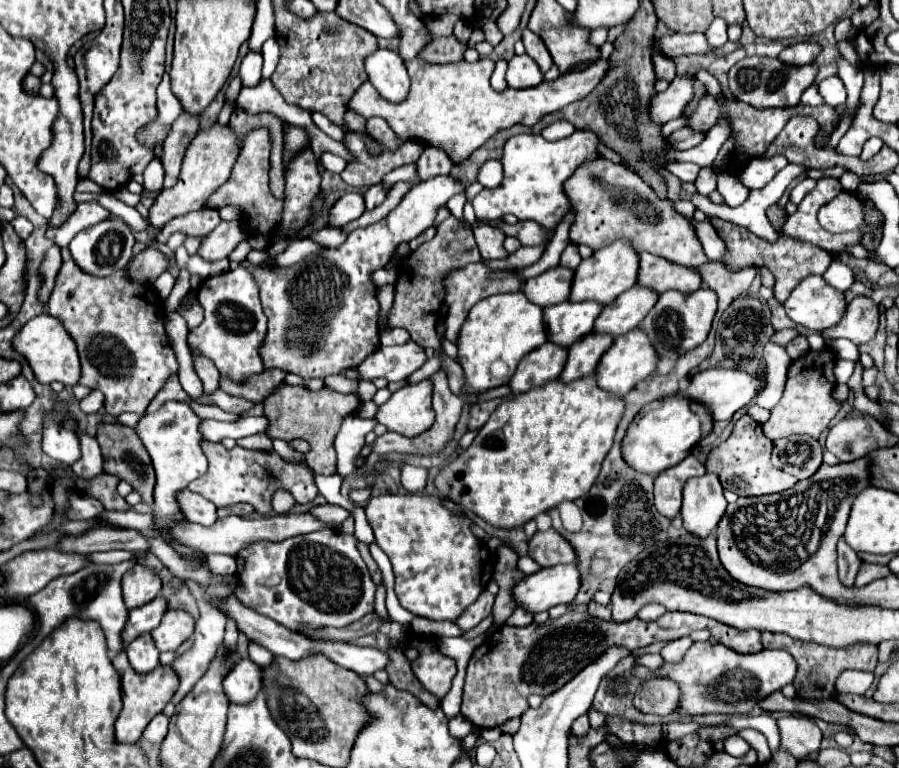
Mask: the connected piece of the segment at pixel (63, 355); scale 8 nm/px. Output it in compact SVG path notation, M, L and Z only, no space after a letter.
M39 314L33 320L29 320L13 338L11 342L13 350L17 350L27 364L31 366L37 382L41 384L51 384L51 382L61 382L65 386L75 386L79 382L79 356L75 352L75 342L71 336L67 336L67 330L61 328L59 320L55 320L49 314Z

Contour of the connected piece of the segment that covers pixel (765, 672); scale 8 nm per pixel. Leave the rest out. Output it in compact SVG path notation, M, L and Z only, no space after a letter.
M695 642L685 658L677 664L665 664L663 670L659 672L651 672L645 666L637 666L635 674L645 680L647 676L671 676L671 680L679 680L679 686L683 688L683 696L681 696L681 704L679 704L679 712L681 714L747 714L753 706L757 706L757 702L763 696L769 696L775 690L781 690L785 684L791 684L797 672L797 664L793 660L793 656L789 652L783 650L761 650L757 654L737 654L731 652L727 646L721 644L711 644L711 642Z

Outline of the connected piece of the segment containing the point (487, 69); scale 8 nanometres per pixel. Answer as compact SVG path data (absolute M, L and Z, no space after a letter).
M415 58L405 64L411 76L411 92L403 104L387 104L379 92L365 82L357 88L347 108L361 114L363 118L379 116L387 120L393 132L403 140L421 140L429 146L437 146L449 152L455 164L471 156L473 150L483 146L499 130L507 130L515 124L535 126L543 116L583 100L591 94L603 76L611 70L609 60L597 60L589 68L579 72L567 72L553 82L541 82L539 86L527 90L503 90L497 92L489 86L489 76L495 68L495 62L481 58L479 62L455 62L455 64L429 64L421 58Z

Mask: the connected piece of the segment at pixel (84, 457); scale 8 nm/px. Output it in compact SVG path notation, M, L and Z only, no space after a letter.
M75 430L81 444L81 458L71 466L75 476L79 478L95 478L103 472L103 456L99 450L99 444L93 436L89 436L85 430Z

